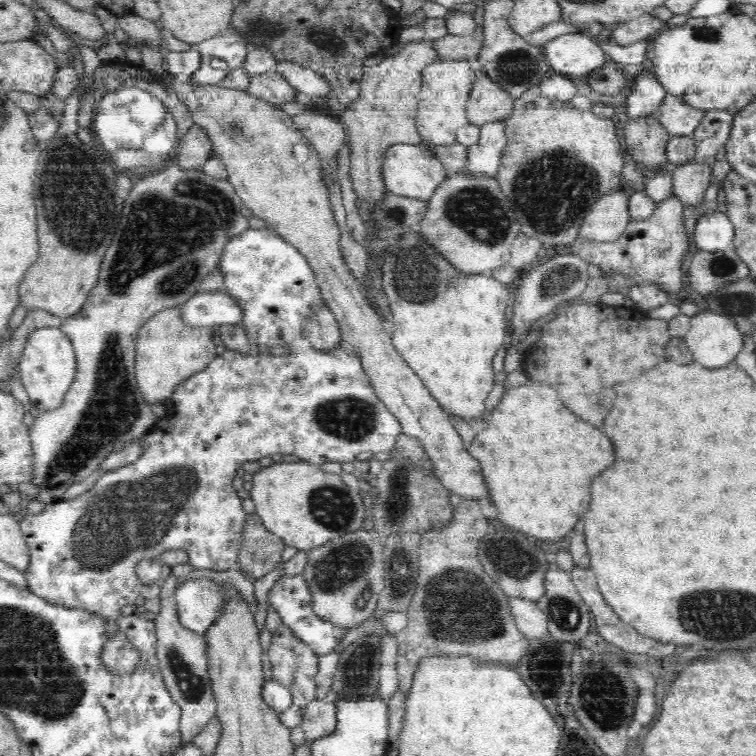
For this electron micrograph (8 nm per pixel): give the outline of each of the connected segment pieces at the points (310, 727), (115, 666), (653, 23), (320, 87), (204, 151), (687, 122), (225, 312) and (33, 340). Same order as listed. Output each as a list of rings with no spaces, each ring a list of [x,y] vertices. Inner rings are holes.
[[[313,700],[304,710],[302,723],[308,742],[329,736],[337,726],[337,706],[325,700]]]
[[[116,634],[103,647],[102,660],[114,674],[131,673],[138,662],[140,653],[129,644],[124,634]]]
[[[649,13],[633,18],[628,22],[619,23],[618,28],[612,32],[617,45],[628,46],[633,42],[640,42],[654,38],[654,34],[660,33],[664,21],[654,18]]]
[[[288,60],[277,62],[280,73],[294,88],[312,97],[330,97],[328,81],[304,65]]]
[[[198,125],[191,126],[188,132],[178,141],[174,159],[182,170],[200,169],[214,154],[213,144],[207,132]]]
[[[667,93],[653,117],[667,130],[670,137],[688,136],[698,128],[705,111],[686,104],[673,94]]]
[[[217,289],[214,292],[200,290],[184,304],[184,317],[188,325],[205,327],[223,324],[239,324],[242,320],[242,308],[239,302],[226,292]]]
[[[51,325],[33,329],[21,352],[17,375],[34,408],[39,411],[55,411],[60,408],[77,372],[75,349],[63,329]]]

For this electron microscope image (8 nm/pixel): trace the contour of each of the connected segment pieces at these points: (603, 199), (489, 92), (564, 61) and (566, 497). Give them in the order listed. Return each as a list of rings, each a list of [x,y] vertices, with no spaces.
[[[631,188],[614,190],[601,196],[589,209],[579,237],[592,241],[616,241],[631,221],[628,200]]]
[[[477,66],[475,68],[478,79],[467,102],[467,119],[479,127],[486,123],[504,122],[512,114],[515,100],[485,72],[479,72]]]
[[[582,31],[573,34],[564,34],[563,36],[558,36],[553,40],[546,42],[542,46],[543,53],[550,63],[553,71],[558,74],[566,74],[566,76],[571,78],[576,78],[582,75],[588,75],[596,68],[603,67],[609,61],[607,56],[605,56],[604,51],[598,45],[594,38],[593,31]]]
[[[528,381],[525,385],[505,391],[500,402],[495,406],[488,418],[488,427],[482,432],[476,433],[471,445],[468,447],[468,452],[480,461],[480,467],[483,468],[484,480],[487,481],[488,492],[491,493],[491,501],[494,507],[498,509],[498,515],[495,520],[500,521],[503,525],[512,527],[512,529],[516,529],[516,531],[540,538],[549,543],[554,543],[568,536],[569,532],[574,528],[574,524],[581,520],[582,514],[590,508],[590,484],[592,484],[596,472],[606,470],[608,464],[612,464],[612,460],[614,460],[614,446],[612,446],[610,438],[604,436],[604,432],[598,430],[596,426],[592,426],[590,422],[580,420],[578,416],[574,416],[575,413],[570,412],[570,410],[560,400],[559,392],[552,385],[543,381]]]

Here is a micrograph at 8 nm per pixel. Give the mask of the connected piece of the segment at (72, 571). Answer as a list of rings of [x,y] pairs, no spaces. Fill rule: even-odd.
[[[340,341],[336,346],[331,346],[328,350],[321,350],[316,349],[314,350],[314,347],[310,346],[310,350],[306,350],[306,352],[300,352],[299,350],[292,350],[292,354],[288,354],[288,356],[283,356],[283,354],[277,354],[277,356],[270,356],[270,354],[245,354],[241,352],[236,352],[232,350],[226,350],[222,354],[217,355],[210,364],[208,364],[208,367],[206,369],[202,369],[201,372],[193,373],[192,376],[186,377],[183,381],[178,383],[176,385],[176,388],[173,389],[172,396],[168,398],[165,402],[165,406],[167,410],[169,411],[169,415],[167,416],[167,425],[164,426],[164,429],[162,431],[162,434],[158,434],[158,436],[154,436],[156,432],[152,432],[152,434],[146,434],[144,438],[144,450],[142,450],[142,454],[133,461],[130,464],[123,465],[120,468],[117,469],[111,469],[108,472],[105,472],[96,480],[95,484],[93,485],[93,488],[90,488],[87,492],[84,492],[72,499],[60,499],[59,501],[55,501],[54,503],[51,503],[50,505],[47,505],[40,514],[36,515],[25,515],[22,517],[22,520],[19,521],[19,525],[21,528],[21,531],[23,532],[24,538],[27,540],[28,549],[30,549],[30,556],[31,556],[31,566],[28,567],[27,571],[24,571],[24,576],[26,577],[26,581],[28,581],[28,590],[32,591],[33,593],[36,593],[36,595],[43,597],[44,600],[51,601],[52,604],[59,604],[59,605],[67,605],[68,608],[81,608],[81,609],[87,609],[89,613],[96,613],[99,614],[101,617],[104,618],[116,618],[119,617],[120,609],[124,608],[126,604],[134,604],[136,598],[140,596],[140,589],[143,585],[140,577],[136,574],[136,567],[137,564],[144,559],[156,559],[158,556],[160,556],[163,552],[170,551],[170,550],[185,550],[188,553],[189,556],[189,563],[194,566],[195,569],[212,569],[214,571],[223,571],[228,569],[235,569],[237,566],[237,558],[239,555],[240,547],[243,543],[243,528],[245,525],[245,520],[247,517],[247,514],[243,511],[242,502],[243,499],[238,497],[236,493],[236,489],[234,489],[233,486],[231,486],[231,481],[234,476],[236,476],[236,470],[238,468],[242,467],[242,464],[244,462],[250,461],[258,461],[258,458],[264,458],[264,456],[272,457],[272,454],[295,454],[296,456],[300,457],[300,461],[308,461],[312,465],[319,466],[321,464],[324,464],[325,462],[353,462],[360,454],[360,452],[371,452],[374,453],[381,453],[386,452],[393,448],[397,436],[400,436],[401,432],[401,424],[398,418],[392,414],[387,409],[387,406],[379,399],[379,396],[376,394],[375,388],[373,385],[370,384],[369,378],[367,374],[364,371],[363,365],[361,364],[360,358],[351,352],[351,349],[343,342]]]

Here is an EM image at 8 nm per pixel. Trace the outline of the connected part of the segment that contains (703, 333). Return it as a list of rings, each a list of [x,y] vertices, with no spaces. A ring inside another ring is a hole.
[[[708,310],[691,316],[688,332],[682,338],[693,358],[701,366],[708,369],[722,369],[735,361],[739,352],[742,352],[744,338],[736,323],[727,316]]]

